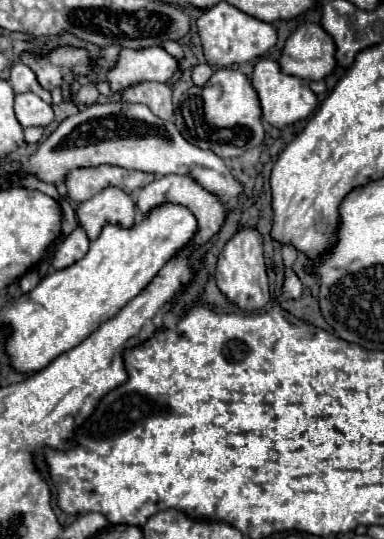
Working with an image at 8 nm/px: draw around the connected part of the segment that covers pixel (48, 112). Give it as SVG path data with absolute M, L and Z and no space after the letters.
M22 92L16 94L16 118L18 122L28 128L28 126L48 126L54 118L54 112L50 104L46 104L42 98L38 98L32 92Z

